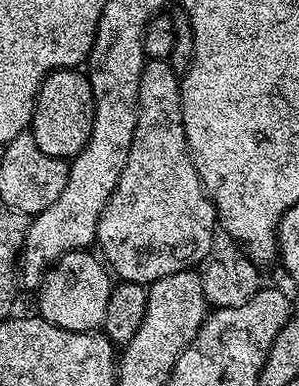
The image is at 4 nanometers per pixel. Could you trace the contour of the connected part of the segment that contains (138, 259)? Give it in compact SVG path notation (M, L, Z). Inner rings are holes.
M149 60L141 72L137 125L131 138L131 150L127 154L127 166L107 206L103 206L97 227L96 247L101 247L100 255L114 277L148 286L167 274L187 272L209 260L213 240L218 233L217 208L201 184L183 130L181 81L168 60Z

